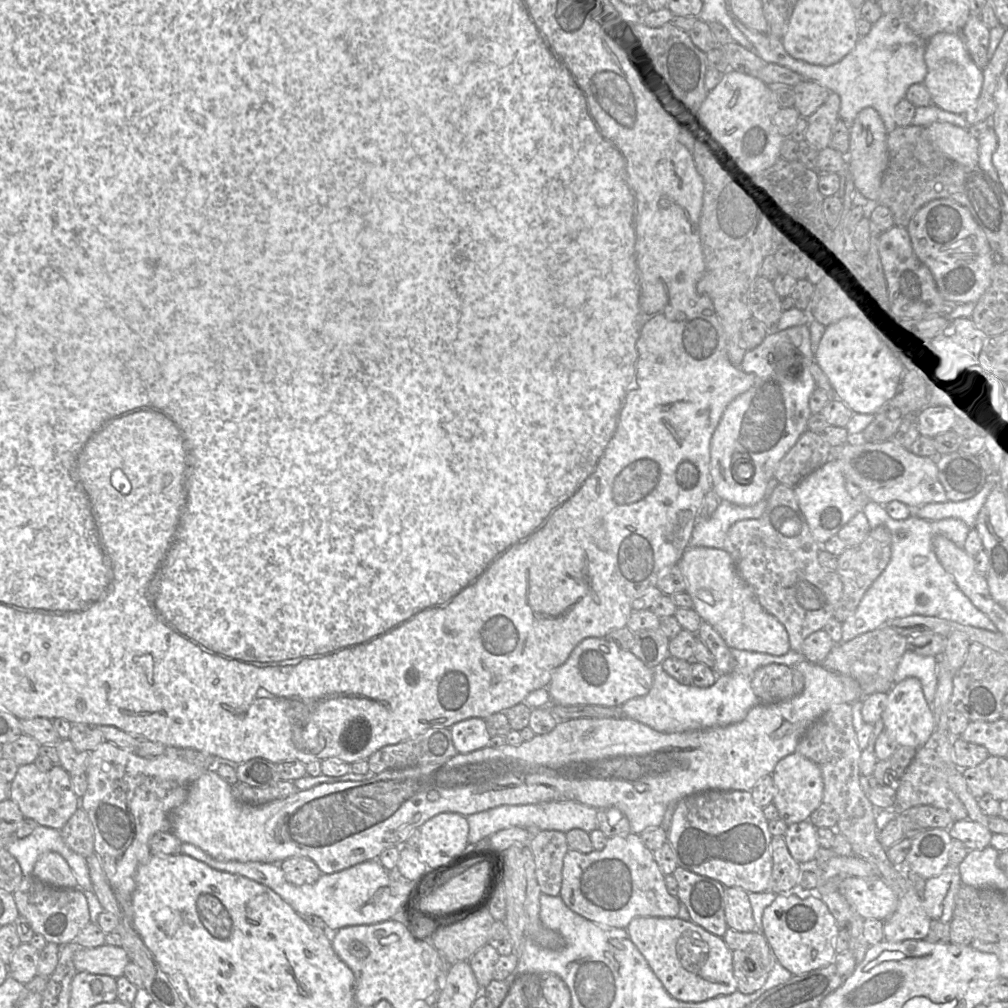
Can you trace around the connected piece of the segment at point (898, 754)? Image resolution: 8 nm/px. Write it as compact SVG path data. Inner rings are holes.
M899 746L893 755L876 763L873 776L880 786L896 787L916 755L917 749Z

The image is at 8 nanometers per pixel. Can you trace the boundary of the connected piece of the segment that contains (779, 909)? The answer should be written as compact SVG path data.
M793 893L778 894L764 909L765 936L776 960L792 975L800 975L829 965L836 956L835 939L840 928L827 905L817 895L801 899Z

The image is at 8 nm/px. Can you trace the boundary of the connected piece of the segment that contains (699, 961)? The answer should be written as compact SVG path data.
M638 916L630 921L626 930L673 998L683 1002L702 1002L738 990L732 953L722 937L678 917Z

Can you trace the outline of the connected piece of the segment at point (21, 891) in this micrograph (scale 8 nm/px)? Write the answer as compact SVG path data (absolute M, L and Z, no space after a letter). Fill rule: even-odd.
M30 875L23 877L12 894L20 916L25 917L34 933L42 935L48 943L55 943L59 946L71 943L90 923L87 900L83 891L78 887L53 887Z

